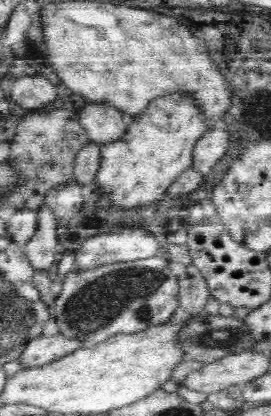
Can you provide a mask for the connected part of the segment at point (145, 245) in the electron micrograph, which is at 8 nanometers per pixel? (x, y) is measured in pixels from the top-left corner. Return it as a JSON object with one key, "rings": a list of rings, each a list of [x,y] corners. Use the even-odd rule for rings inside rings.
{"rings":[[[123,228],[114,234],[92,236],[76,251],[76,264],[83,267],[105,262],[133,261],[154,257],[161,240],[141,228]]]}

